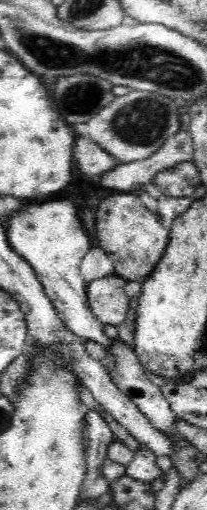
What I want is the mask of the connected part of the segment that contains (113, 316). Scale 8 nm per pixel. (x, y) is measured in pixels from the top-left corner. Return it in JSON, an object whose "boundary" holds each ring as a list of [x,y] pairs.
{"boundary":[[[114,272],[114,278],[105,276],[87,284],[90,308],[102,324],[117,327],[124,322],[132,300],[124,291],[127,281]]]}

